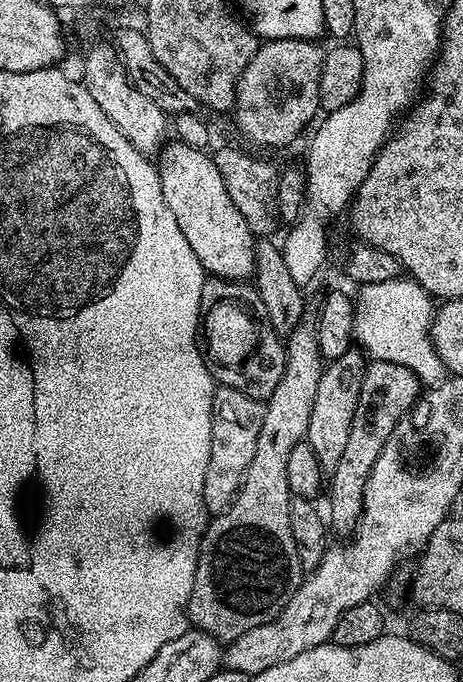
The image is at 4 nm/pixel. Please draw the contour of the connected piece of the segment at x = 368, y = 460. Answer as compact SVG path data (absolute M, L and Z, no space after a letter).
M372 360L365 367L362 394L358 394L358 410L354 410L354 422L350 426L350 438L346 441L346 451L338 461L338 466L334 466L330 470L330 476L332 476L330 524L333 529L355 529L356 521L359 520L360 512L364 508L364 487L370 470L374 466L374 462L378 462L378 454L382 454L382 446L386 446L386 438L390 438L390 434L394 434L394 426L398 426L398 422L409 415L408 411L411 410L412 403L419 398L420 391L422 391L420 379L410 370L406 370L406 366L398 366L398 362Z

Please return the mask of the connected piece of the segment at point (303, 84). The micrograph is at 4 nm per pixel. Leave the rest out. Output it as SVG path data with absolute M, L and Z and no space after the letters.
M264 40L257 47L240 75L234 105L236 128L250 143L260 148L284 148L317 119L316 112L321 111L318 78L322 78L325 54L318 45L316 40Z

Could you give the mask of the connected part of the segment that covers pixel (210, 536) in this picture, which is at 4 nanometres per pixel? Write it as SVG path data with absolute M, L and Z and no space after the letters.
M304 318L286 336L282 378L278 386L274 386L274 394L270 394L266 401L262 430L258 430L258 446L254 450L254 458L250 458L250 466L240 484L240 491L236 493L229 508L211 517L204 536L200 539L200 557L196 563L194 586L188 599L188 618L193 629L210 634L215 640L233 640L246 634L246 630L254 630L254 626L262 626L278 618L286 602L294 598L306 575L298 562L294 534L290 534L290 506L294 494L288 485L286 470L294 446L298 446L298 442L305 440L308 435L310 410L314 410L314 397L325 367L326 361L318 350L316 321Z

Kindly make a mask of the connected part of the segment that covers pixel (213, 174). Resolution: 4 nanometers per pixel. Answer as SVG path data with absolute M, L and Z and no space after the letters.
M179 138L165 143L158 153L158 171L162 182L162 198L166 198L166 206L170 206L170 214L178 221L178 226L190 242L190 250L198 254L198 262L205 273L218 276L222 280L239 280L253 275L255 270L255 252L258 243L250 226L246 226L246 218L234 202L230 202L230 194L226 194L226 182L222 182L222 174L218 174L215 159L205 149L195 148Z

